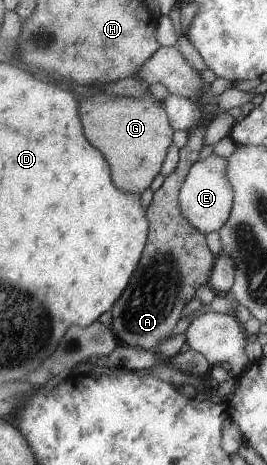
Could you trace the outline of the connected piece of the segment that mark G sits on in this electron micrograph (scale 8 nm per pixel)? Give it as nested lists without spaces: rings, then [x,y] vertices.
[[[103,89],[95,95],[83,95],[81,99],[81,119],[85,133],[95,147],[101,148],[112,164],[116,187],[121,191],[143,193],[163,169],[164,159],[174,143],[174,128],[163,101],[155,96],[123,97],[109,95]]]

